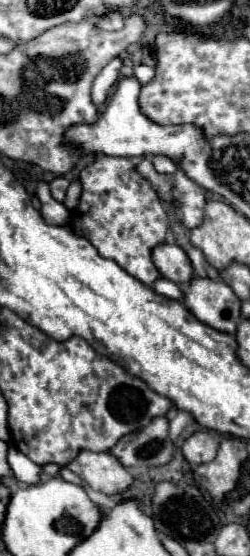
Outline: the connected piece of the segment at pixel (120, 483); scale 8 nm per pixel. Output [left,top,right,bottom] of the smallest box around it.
[67,451,133,495]

